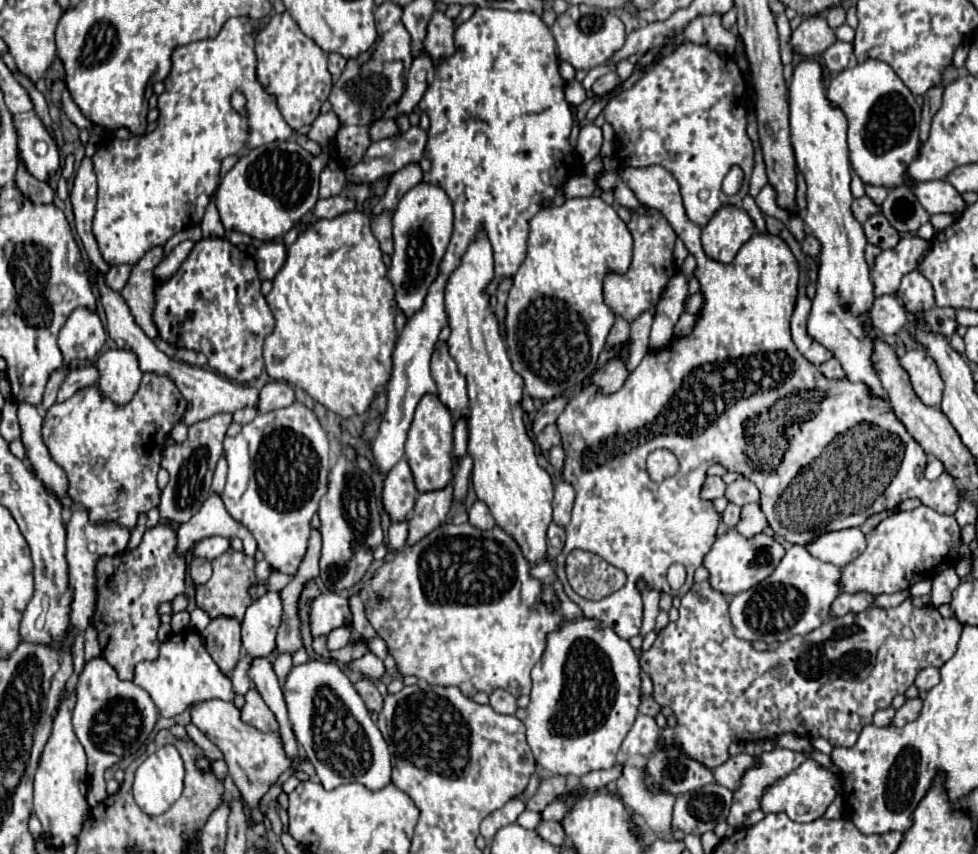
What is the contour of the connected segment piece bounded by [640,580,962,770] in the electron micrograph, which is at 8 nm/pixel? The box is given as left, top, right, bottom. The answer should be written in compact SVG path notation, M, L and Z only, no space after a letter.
M708 580L698 582L682 598L680 618L670 622L658 634L654 646L640 656L642 670L654 682L654 700L660 706L672 708L676 716L676 726L660 730L656 750L680 746L688 758L714 770L730 758L728 746L736 740L776 742L780 734L792 732L798 736L822 736L832 746L850 748L862 728L872 724L874 712L890 708L894 696L904 694L920 670L926 666L940 668L956 654L960 632L962 624L958 620L942 618L934 606L914 608L906 600L902 606L890 610L870 606L860 614L830 618L810 634L782 642L776 650L756 652L750 642L736 638L724 594L714 590Z

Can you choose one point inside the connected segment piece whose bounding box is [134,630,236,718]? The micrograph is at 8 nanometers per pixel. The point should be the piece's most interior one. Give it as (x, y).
(183, 674)

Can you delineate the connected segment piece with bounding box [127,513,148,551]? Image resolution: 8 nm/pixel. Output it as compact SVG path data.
M142 513L138 517L138 524L131 534L131 537L127 546L127 550L129 551L134 550L140 544L142 540L142 536L146 529L145 525L146 525L147 519L148 519L147 513Z

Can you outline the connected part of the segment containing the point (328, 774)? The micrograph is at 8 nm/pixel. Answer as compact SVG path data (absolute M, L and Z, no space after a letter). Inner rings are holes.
M308 660L292 666L282 684L282 692L296 740L306 750L326 790L352 782L360 782L370 790L380 790L390 784L392 764L388 744L372 722L370 710L364 706L360 694L336 662Z

